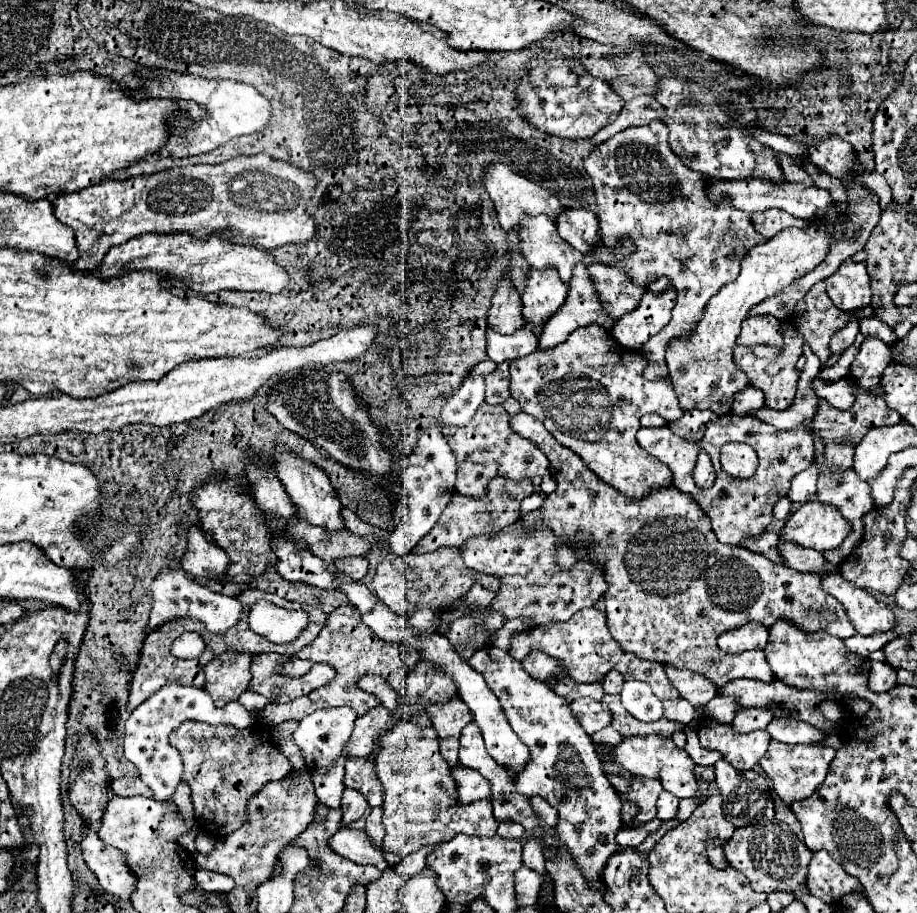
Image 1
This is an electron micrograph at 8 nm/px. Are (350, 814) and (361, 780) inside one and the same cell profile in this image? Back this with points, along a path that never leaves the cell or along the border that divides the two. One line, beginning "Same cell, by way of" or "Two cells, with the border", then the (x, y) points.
Two cells, with the border (346, 788), (356, 789), (358, 792), (361, 792), (362, 796), (365, 797), (366, 804), (368, 804), (368, 806)

